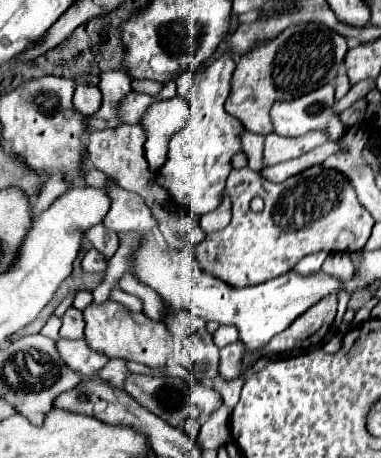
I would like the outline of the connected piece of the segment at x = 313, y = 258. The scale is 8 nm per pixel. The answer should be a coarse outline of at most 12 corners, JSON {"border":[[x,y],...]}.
{"border":[[329,253],[308,255],[294,269],[304,276],[315,273]]}

